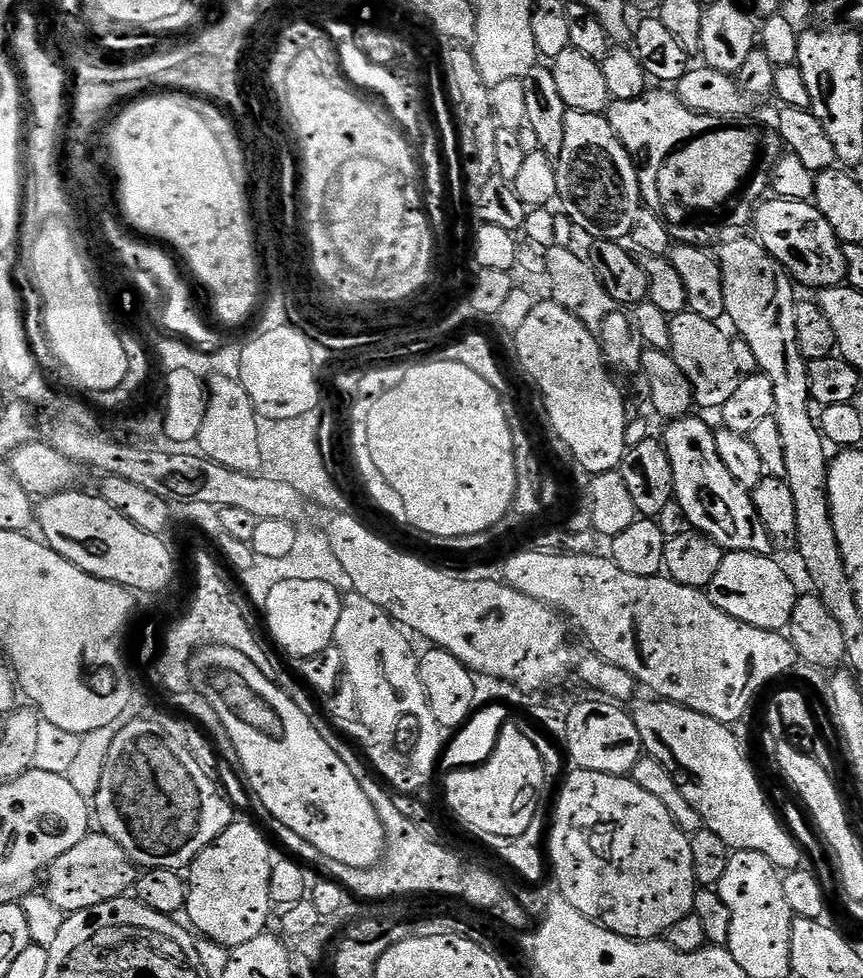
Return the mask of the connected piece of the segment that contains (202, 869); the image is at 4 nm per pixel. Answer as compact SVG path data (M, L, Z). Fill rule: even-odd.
M232 823L187 869L187 923L203 939L218 942L229 950L265 935L264 927L274 911L270 894L273 863L272 848L254 825Z

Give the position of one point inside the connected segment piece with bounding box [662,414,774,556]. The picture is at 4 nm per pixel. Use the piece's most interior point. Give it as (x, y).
(718, 508)

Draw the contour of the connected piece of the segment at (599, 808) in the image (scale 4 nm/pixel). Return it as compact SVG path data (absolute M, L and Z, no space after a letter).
M585 768L572 770L572 773L565 778L564 785L560 788L560 797L556 800L556 817L552 820L552 828L550 824L546 852L550 857L551 871L552 868L556 871L556 880L560 883L559 895L566 902L570 902L570 906L574 906L574 910L586 914L586 918L599 922L603 928L610 929L614 934L624 936L628 940L647 942L663 937L670 930L670 926L674 926L681 918L693 915L692 907L696 901L698 885L694 874L694 854L689 833L680 829L674 822L670 810L666 810L666 806L662 806L662 802L658 802L658 798L646 794L646 790L642 790L642 786L638 786L628 776L611 776Z

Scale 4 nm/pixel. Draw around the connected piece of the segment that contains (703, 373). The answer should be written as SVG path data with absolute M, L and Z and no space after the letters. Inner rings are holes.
M680 312L671 317L670 336L672 347L670 353L682 372L689 379L693 398L697 405L718 410L729 401L737 390L742 373L734 366L732 340L720 329L721 325L714 320L698 318L693 312Z

